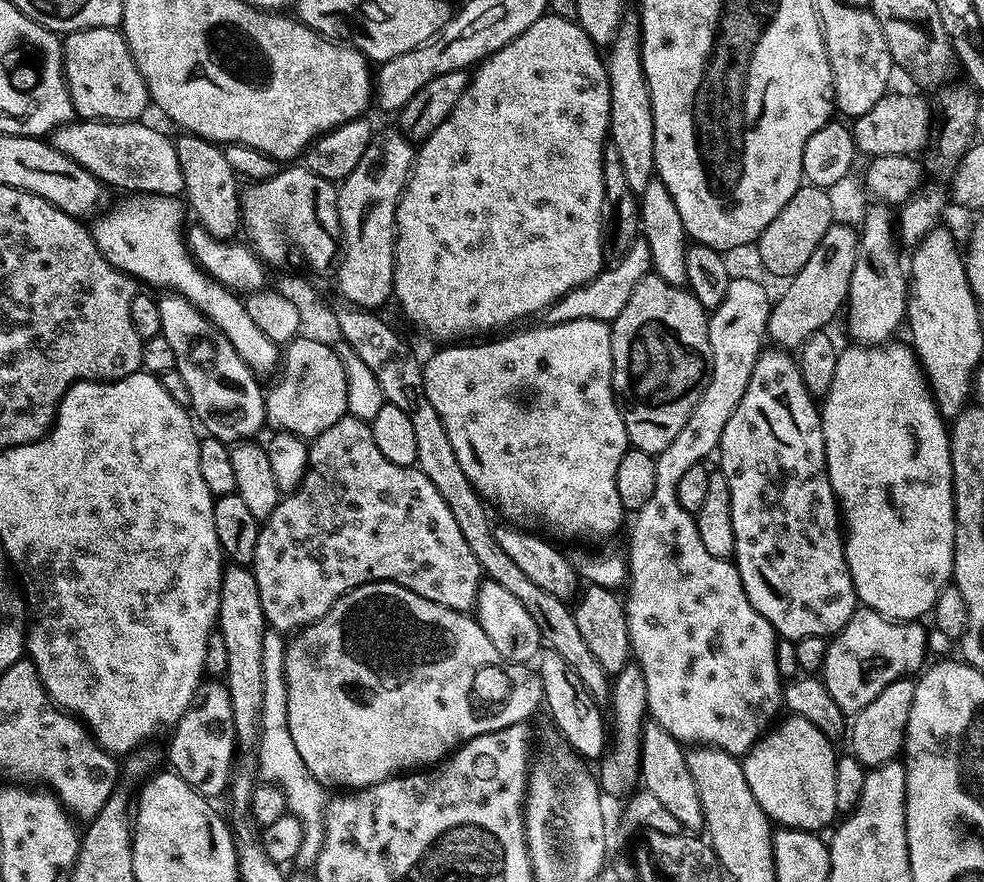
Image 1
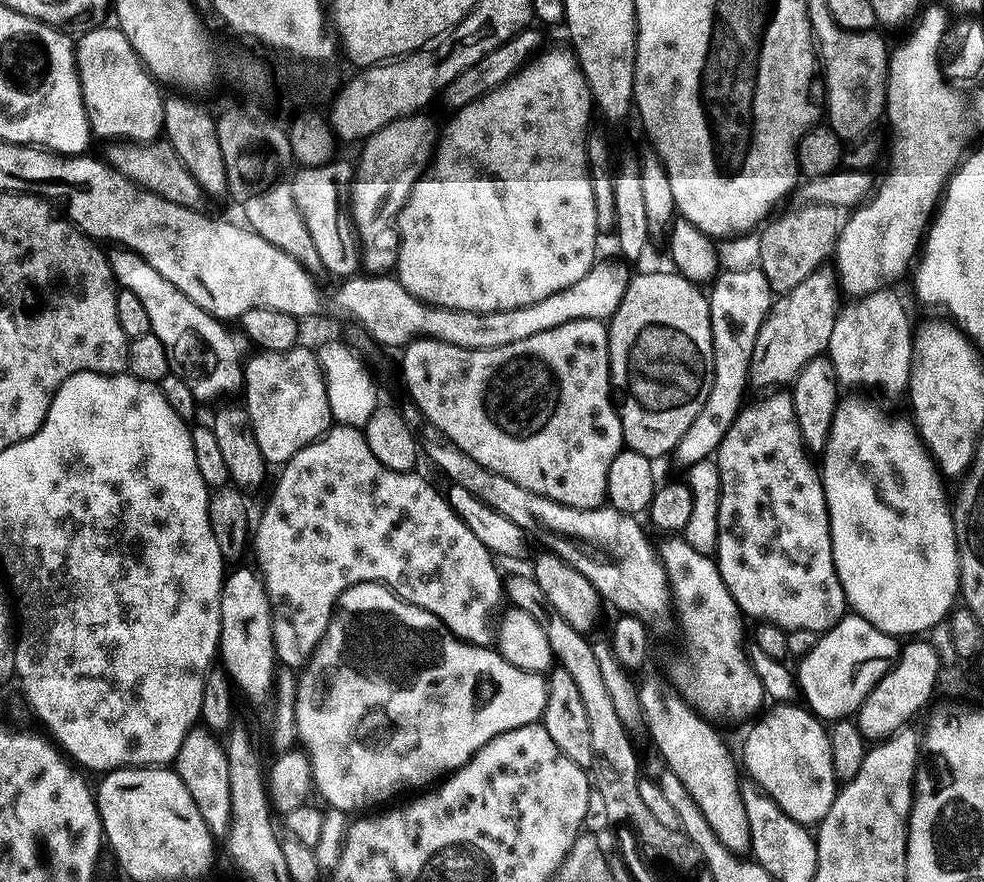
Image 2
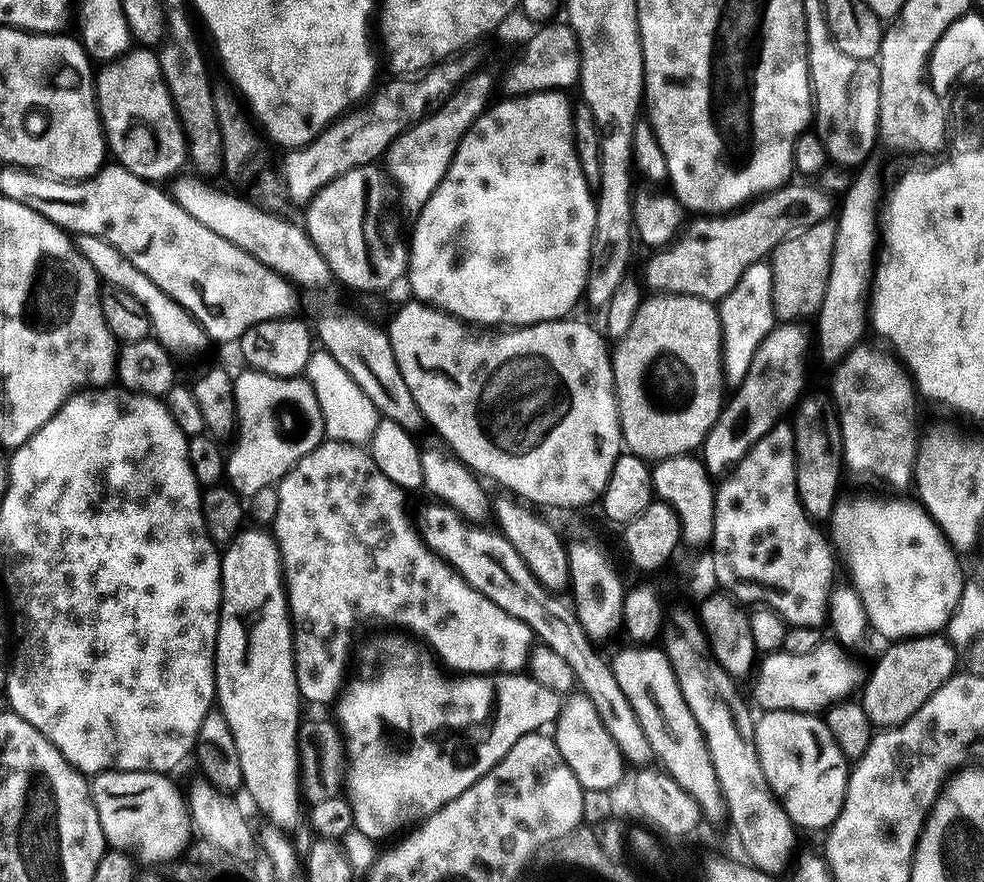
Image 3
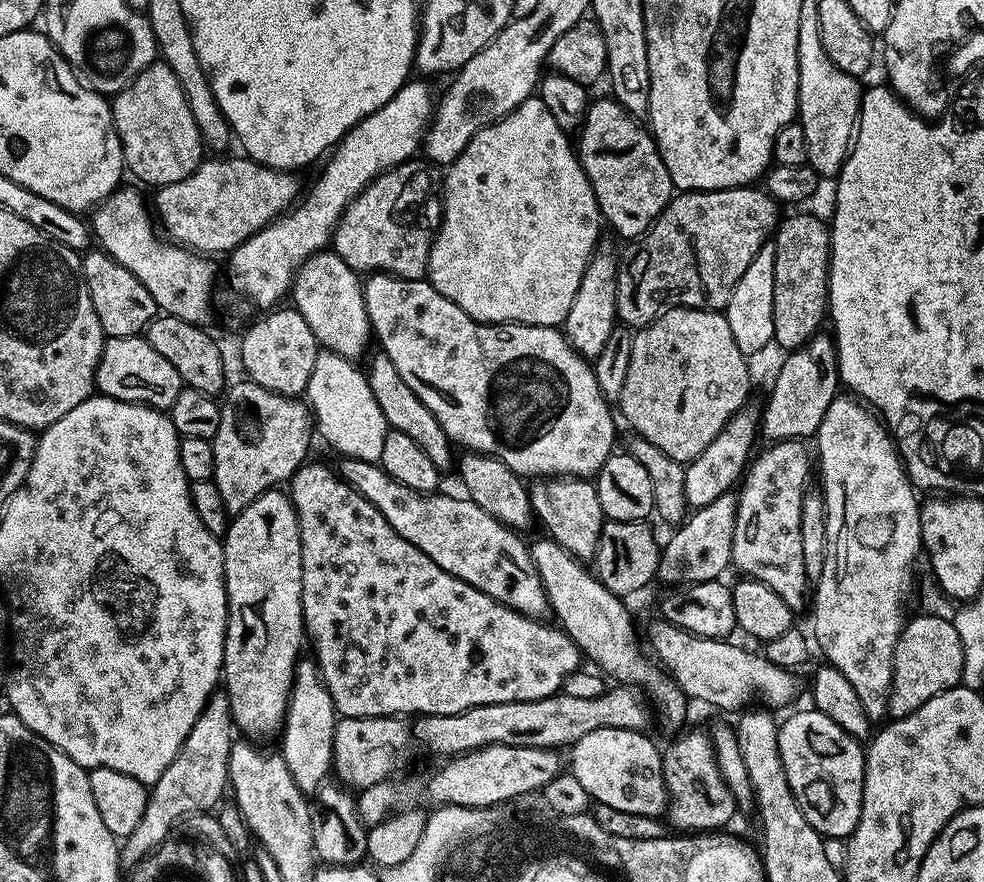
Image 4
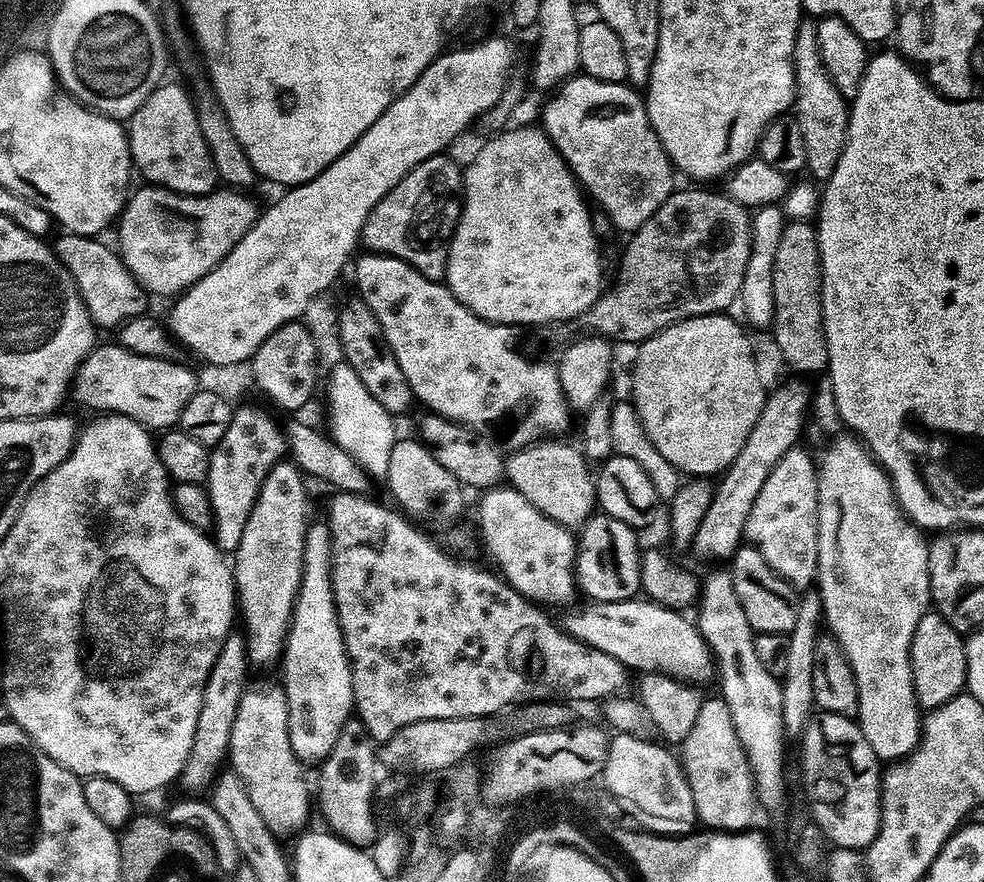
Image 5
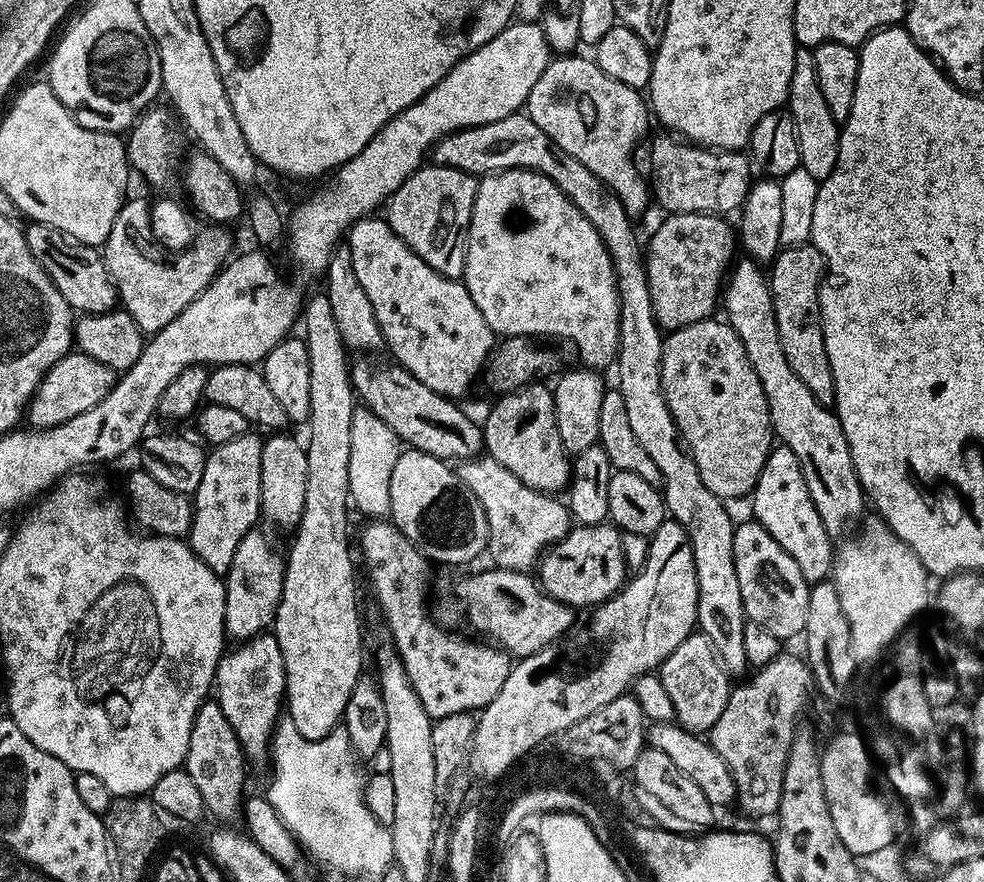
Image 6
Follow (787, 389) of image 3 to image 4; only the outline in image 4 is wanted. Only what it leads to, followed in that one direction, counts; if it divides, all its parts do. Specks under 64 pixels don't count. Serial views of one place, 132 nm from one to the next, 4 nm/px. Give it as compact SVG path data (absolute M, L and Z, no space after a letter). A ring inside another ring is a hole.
M745 406L732 416L730 422L718 434L717 438L706 446L698 458L691 460L685 467L684 477L686 500L691 509L701 508L729 492L743 477L752 458L750 454L755 440L758 440L760 414L752 406Z

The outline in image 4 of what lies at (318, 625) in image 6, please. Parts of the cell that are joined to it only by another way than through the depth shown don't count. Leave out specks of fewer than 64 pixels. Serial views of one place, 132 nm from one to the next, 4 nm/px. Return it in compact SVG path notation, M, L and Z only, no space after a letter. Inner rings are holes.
M297 659L296 662L278 752L286 762L286 770L290 770L290 778L300 787L301 792L312 794L329 779L332 772L332 742L338 713L315 659L304 659Z

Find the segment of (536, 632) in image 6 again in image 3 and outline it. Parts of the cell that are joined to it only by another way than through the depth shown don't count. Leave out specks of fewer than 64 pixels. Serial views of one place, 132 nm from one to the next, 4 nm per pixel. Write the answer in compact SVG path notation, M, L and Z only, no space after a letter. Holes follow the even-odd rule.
M821 642L810 654L790 654L783 650L767 653L754 672L756 681L752 684L751 703L764 712L820 714L832 704L851 697L861 683L862 674L860 676L855 666L846 660L841 645L831 643Z

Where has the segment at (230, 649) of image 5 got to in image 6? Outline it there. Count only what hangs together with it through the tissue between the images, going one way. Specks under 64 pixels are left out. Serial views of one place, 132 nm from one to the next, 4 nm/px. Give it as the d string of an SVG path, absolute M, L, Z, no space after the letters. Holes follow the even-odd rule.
M261 530L247 532L234 550L234 562L226 574L224 631L233 641L243 642L273 627L282 598L285 557L276 553L272 540Z

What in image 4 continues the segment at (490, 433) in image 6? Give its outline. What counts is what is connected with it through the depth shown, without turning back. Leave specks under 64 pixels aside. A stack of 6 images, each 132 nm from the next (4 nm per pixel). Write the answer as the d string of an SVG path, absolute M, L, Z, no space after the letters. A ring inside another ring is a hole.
M550 476L531 481L528 493L532 503L532 515L544 523L547 539L558 542L575 560L595 561L598 550L598 538L606 517L602 502L598 502L598 490L591 479L579 476Z

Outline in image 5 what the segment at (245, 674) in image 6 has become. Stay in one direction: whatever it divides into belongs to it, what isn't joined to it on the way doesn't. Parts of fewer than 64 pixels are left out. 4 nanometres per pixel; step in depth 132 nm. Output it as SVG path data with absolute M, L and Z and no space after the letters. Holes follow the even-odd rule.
M279 683L264 684L261 688L249 687L238 702L238 714L230 730L226 760L231 771L244 780L262 822L270 826L277 837L287 832L296 834L308 820L308 784L304 781L302 762L294 754L288 729L286 694Z

